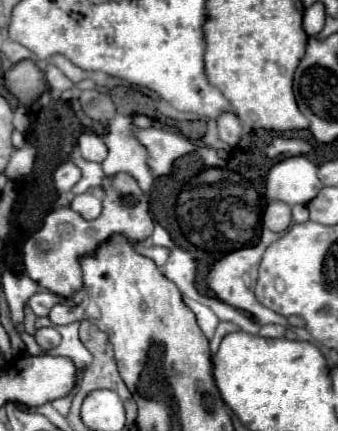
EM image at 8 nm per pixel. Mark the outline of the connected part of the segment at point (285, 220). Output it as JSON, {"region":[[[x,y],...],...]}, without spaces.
{"region":[[[273,201],[267,205],[263,215],[263,225],[271,231],[285,231],[291,225],[291,207],[281,201]]]}

